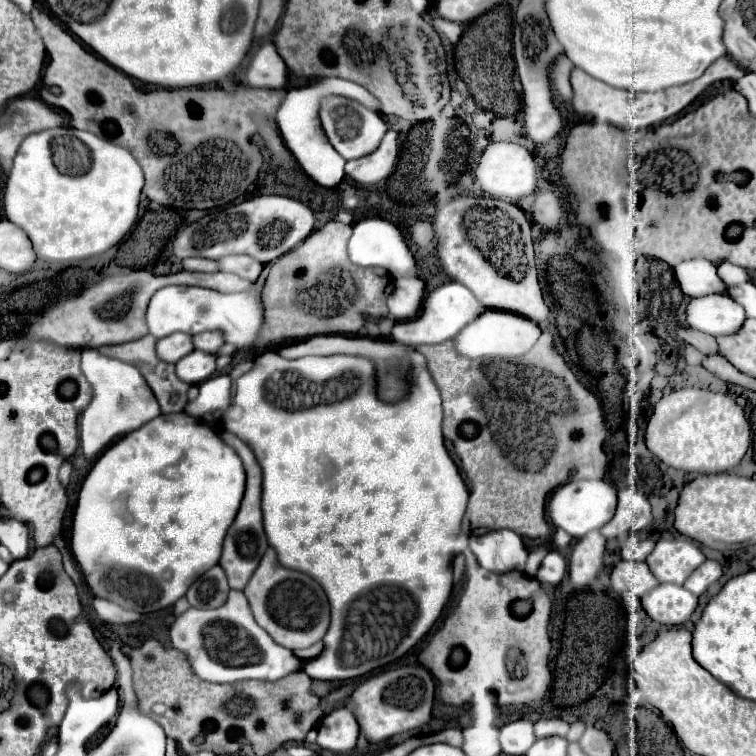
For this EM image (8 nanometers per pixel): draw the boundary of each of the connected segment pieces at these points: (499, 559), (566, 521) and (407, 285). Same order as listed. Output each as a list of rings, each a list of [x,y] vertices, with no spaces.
[[[494,530],[484,536],[472,536],[470,550],[478,564],[494,574],[506,574],[512,570],[524,572],[528,558],[522,538],[512,530]]]
[[[578,480],[564,484],[558,488],[550,500],[550,520],[556,528],[564,528],[570,536],[582,538],[592,530],[600,530],[604,524],[608,524],[616,512],[618,504],[618,492],[612,482],[606,480]]]
[[[402,278],[396,282],[394,292],[388,298],[390,318],[410,320],[416,316],[424,296],[424,282],[420,278]]]

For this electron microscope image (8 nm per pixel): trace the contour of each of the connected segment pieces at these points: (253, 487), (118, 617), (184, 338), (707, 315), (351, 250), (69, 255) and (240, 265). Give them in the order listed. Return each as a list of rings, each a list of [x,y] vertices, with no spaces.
[[[218,430],[218,432],[220,432],[220,436],[222,436],[222,440],[226,440],[226,442],[238,452],[238,456],[242,458],[244,468],[246,468],[246,494],[244,494],[240,512],[238,512],[236,520],[232,522],[228,534],[226,534],[224,552],[222,552],[222,558],[220,558],[220,566],[224,568],[224,572],[226,572],[226,576],[228,576],[230,588],[234,588],[234,590],[244,590],[244,586],[246,586],[248,580],[250,580],[250,576],[252,576],[254,570],[258,568],[262,554],[264,554],[266,548],[268,548],[266,534],[264,534],[264,528],[262,528],[262,510],[260,510],[262,470],[260,470],[258,462],[254,460],[254,452],[250,452],[250,448],[248,448],[242,440],[238,440],[238,436],[230,436],[230,432],[226,432],[226,430]]]
[[[94,598],[92,606],[94,606],[98,618],[104,624],[132,624],[132,622],[140,620],[140,614],[138,612],[126,610],[126,608],[118,606],[116,602],[110,602],[106,598]]]
[[[170,334],[166,338],[160,338],[156,344],[158,358],[172,364],[184,358],[186,354],[190,354],[192,350],[194,350],[194,344],[192,344],[190,334]]]
[[[710,294],[694,298],[686,308],[688,324],[710,336],[738,334],[746,316],[744,308],[726,294]]]
[[[366,218],[354,226],[354,234],[348,242],[348,256],[356,266],[380,266],[396,276],[412,276],[416,270],[412,252],[408,250],[402,232],[382,218]]]
[[[46,130],[38,134],[30,134],[18,148],[18,154],[14,158],[12,172],[6,182],[4,190],[4,216],[18,224],[32,240],[34,252],[44,262],[76,262],[86,260],[98,254],[104,254],[112,246],[116,246],[136,224],[138,218],[138,202],[140,192],[144,186],[144,174],[136,158],[122,146],[110,144],[90,132],[78,130],[78,138],[84,140],[84,144],[92,152],[92,168],[84,176],[62,176],[58,168],[52,164],[50,154],[50,140],[60,130]]]
[[[224,256],[222,260],[218,260],[218,264],[222,272],[238,274],[250,282],[256,282],[256,278],[262,272],[262,264],[250,256]]]

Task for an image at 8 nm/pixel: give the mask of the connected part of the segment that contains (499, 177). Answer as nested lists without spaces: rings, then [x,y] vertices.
[[[492,142],[480,158],[476,176],[484,194],[488,194],[490,198],[512,202],[512,204],[518,204],[524,196],[530,196],[538,184],[534,156],[524,146],[512,144],[512,142]]]

